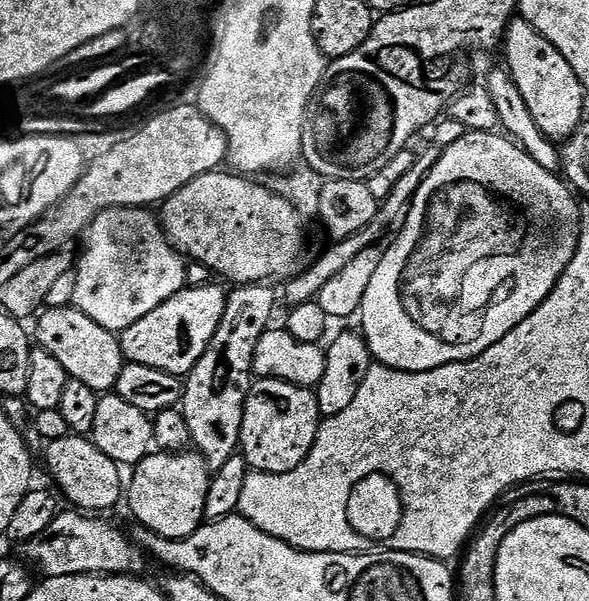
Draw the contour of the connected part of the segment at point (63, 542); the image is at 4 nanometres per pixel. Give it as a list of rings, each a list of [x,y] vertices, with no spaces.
[[[69,511],[73,513],[58,512],[55,523],[40,533],[35,535],[24,546],[23,554],[26,562],[38,565],[42,569],[45,577],[66,577],[72,573],[95,573],[98,575],[141,575],[144,574],[145,557],[141,554],[141,549],[120,529],[117,525],[112,525],[109,521],[100,521],[100,516],[86,515],[81,511]]]

